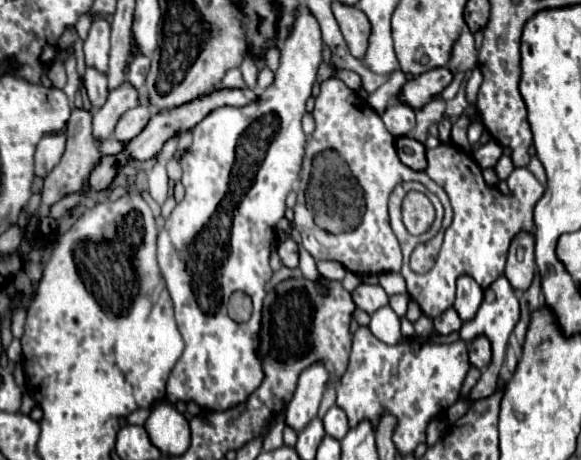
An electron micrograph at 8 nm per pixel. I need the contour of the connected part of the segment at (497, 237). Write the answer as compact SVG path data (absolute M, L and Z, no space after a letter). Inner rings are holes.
M441 143L435 149L427 149L425 173L447 191L453 207L453 223L445 231L443 247L429 273L415 273L409 267L409 255L419 245L419 237L409 235L401 221L403 195L389 197L389 217L391 229L395 231L403 249L401 275L407 283L407 293L413 301L419 303L423 315L433 319L443 311L447 311L449 307L453 307L455 281L461 275L473 277L481 285L481 289L487 289L495 279L499 279L505 273L511 239L521 231L533 233L533 207L541 199L545 189L527 167L517 167L507 177L509 193L499 191L499 187L489 187L481 175L481 167L477 165L477 161L471 159L471 155L467 155L465 151L459 151L451 143Z

